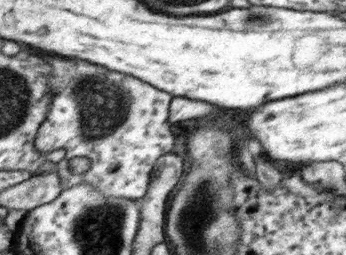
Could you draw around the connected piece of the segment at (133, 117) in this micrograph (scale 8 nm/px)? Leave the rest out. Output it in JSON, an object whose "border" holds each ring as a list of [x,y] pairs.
{"border":[[[57,55],[42,59],[53,65],[50,85],[55,97],[45,121],[38,127],[34,146],[39,153],[51,153],[63,148],[65,161],[69,161],[71,157],[87,157],[91,161],[91,167],[85,173],[73,173],[69,169],[69,163],[57,164],[55,171],[59,175],[61,189],[77,184],[91,184],[103,194],[115,198],[137,200],[145,197],[147,187],[150,187],[149,175],[151,171],[155,171],[153,163],[175,147],[171,125],[167,121],[169,106],[174,97],[136,77],[119,71],[109,71],[104,66],[91,65],[87,61],[75,61],[73,58]]]}

